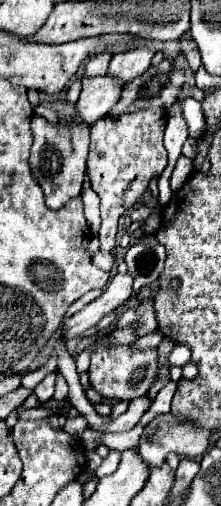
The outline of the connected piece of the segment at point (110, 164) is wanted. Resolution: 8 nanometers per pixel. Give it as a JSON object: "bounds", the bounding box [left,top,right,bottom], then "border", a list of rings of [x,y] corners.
{"bounds":[88,108,166,252],"border":[[[148,108],[120,118],[102,118],[90,128],[90,154],[88,154],[88,174],[90,186],[100,196],[102,224],[98,232],[100,252],[110,252],[116,246],[118,218],[136,202],[148,188],[152,176],[158,176],[166,164],[166,148],[162,144],[162,134],[166,128],[166,110]]]}

